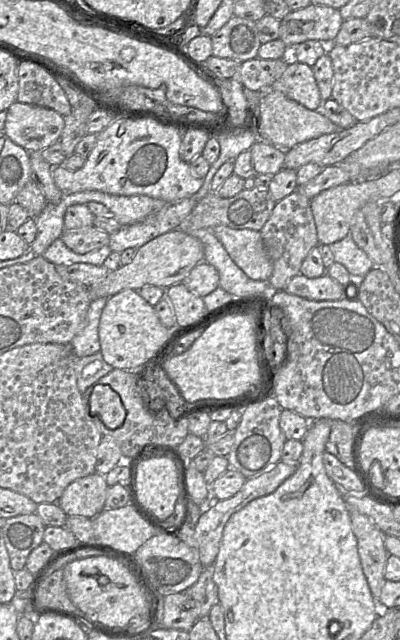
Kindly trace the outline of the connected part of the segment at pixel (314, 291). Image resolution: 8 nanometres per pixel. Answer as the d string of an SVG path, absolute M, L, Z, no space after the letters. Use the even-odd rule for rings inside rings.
M327 273L317 278L307 278L302 274L298 274L291 278L285 291L313 301L344 298L344 287Z

